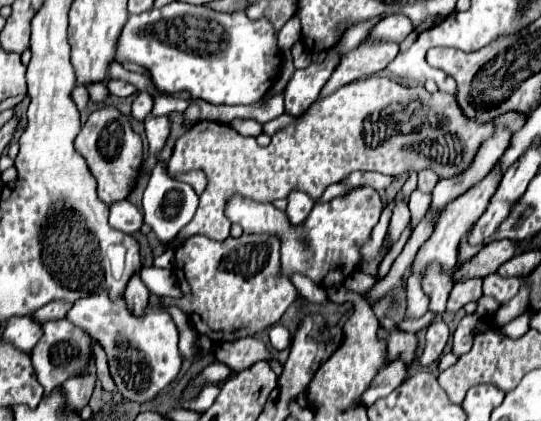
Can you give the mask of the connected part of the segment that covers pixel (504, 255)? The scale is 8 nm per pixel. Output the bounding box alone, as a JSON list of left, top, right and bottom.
[455,239,519,281]

